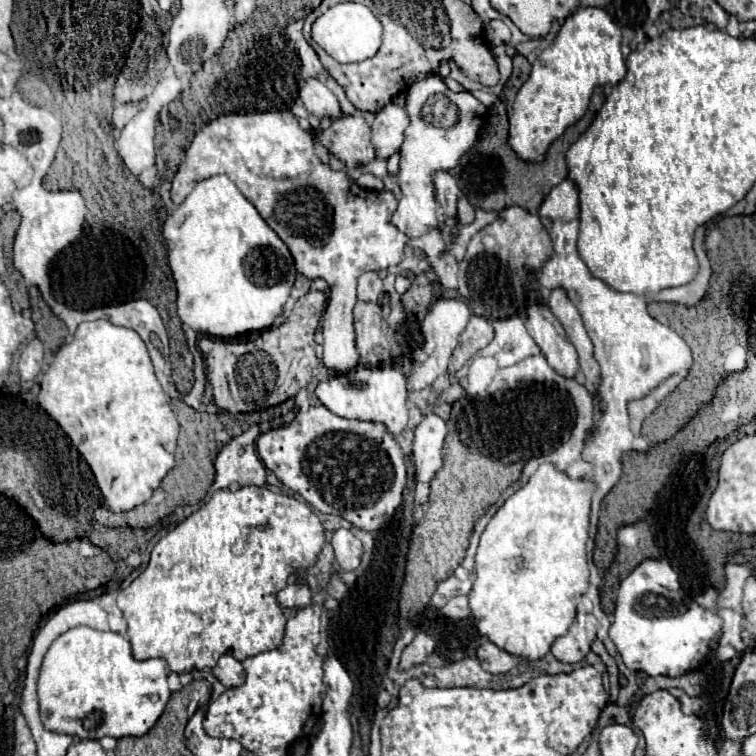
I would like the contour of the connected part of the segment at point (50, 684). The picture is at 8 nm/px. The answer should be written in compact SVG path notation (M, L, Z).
M76 626L62 636L58 636L44 656L40 678L38 678L38 698L42 724L52 732L72 734L84 738L100 740L102 736L122 738L122 736L144 736L160 718L170 698L170 688L166 682L168 664L162 658L136 660L132 656L130 640L118 632L100 632L88 626Z

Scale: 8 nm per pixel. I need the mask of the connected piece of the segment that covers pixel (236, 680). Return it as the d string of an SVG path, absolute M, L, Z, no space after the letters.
M228 654L218 660L218 664L216 664L216 668L212 670L212 674L214 674L226 688L240 686L240 684L244 684L244 678L246 678L242 664L240 664L236 658L228 656Z

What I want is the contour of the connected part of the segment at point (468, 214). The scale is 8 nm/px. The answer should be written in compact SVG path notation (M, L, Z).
M464 196L458 200L456 212L458 212L458 220L460 220L462 224L470 224L470 222L474 220L474 208L470 206L470 202L468 202Z

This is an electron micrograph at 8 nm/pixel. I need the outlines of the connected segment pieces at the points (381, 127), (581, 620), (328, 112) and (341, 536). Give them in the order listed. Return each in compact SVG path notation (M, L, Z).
M394 102L376 112L376 120L372 124L372 144L380 158L390 158L400 150L408 124L410 120L406 110Z
M578 612L570 630L554 640L550 652L560 662L570 662L570 664L580 662L590 652L590 644L596 638L596 630L598 630L598 620L594 618L594 614Z
M306 78L300 86L300 100L304 102L306 110L318 118L340 116L340 106L336 96L316 78Z
M336 530L332 536L336 562L342 570L356 570L362 558L362 542L350 530Z

